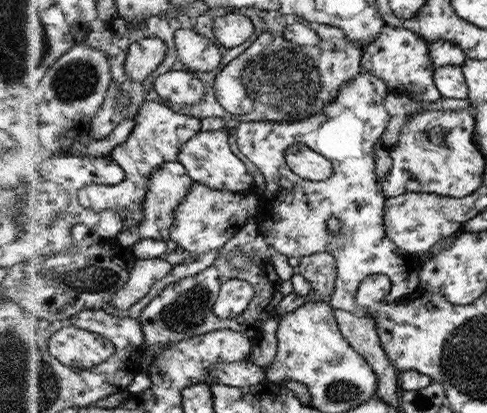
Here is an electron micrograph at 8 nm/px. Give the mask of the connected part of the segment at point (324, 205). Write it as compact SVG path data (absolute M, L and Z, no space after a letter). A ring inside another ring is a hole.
M363 70L348 84L340 89L340 94L334 101L330 101L322 111L310 115L306 121L292 121L292 123L276 123L276 121L247 121L242 122L235 131L237 142L243 156L248 156L264 173L266 177L266 191L274 191L274 201L260 203L259 212L255 215L262 235L278 253L286 257L302 257L318 252L328 252L338 261L338 272L335 280L335 293L329 301L333 309L349 311L358 317L364 317L364 308L356 304L356 291L361 278L367 275L382 273L391 279L391 290L384 299L386 303L402 297L408 297L416 288L419 288L419 271L422 267L420 256L400 249L387 235L386 205L387 197L380 189L376 177L376 157L374 145L381 139L389 122L386 113L386 99L390 90L387 83ZM300 142L311 146L328 158L334 166L332 176L326 181L308 181L295 175L286 161L287 150L292 143ZM332 217L340 221L338 232L328 229L328 219Z

